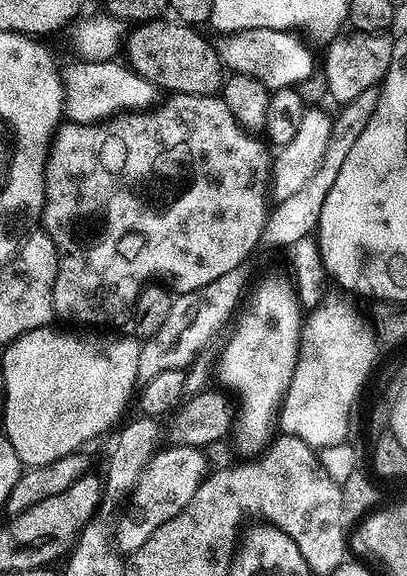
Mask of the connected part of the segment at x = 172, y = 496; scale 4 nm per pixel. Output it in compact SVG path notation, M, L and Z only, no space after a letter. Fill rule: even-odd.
M174 445L168 449L158 449L153 459L145 465L137 487L129 495L123 513L116 519L115 546L122 555L128 556L143 548L143 544L151 540L151 532L155 532L155 528L167 524L171 516L179 516L179 512L191 504L191 496L195 496L199 484L207 476L204 449Z

